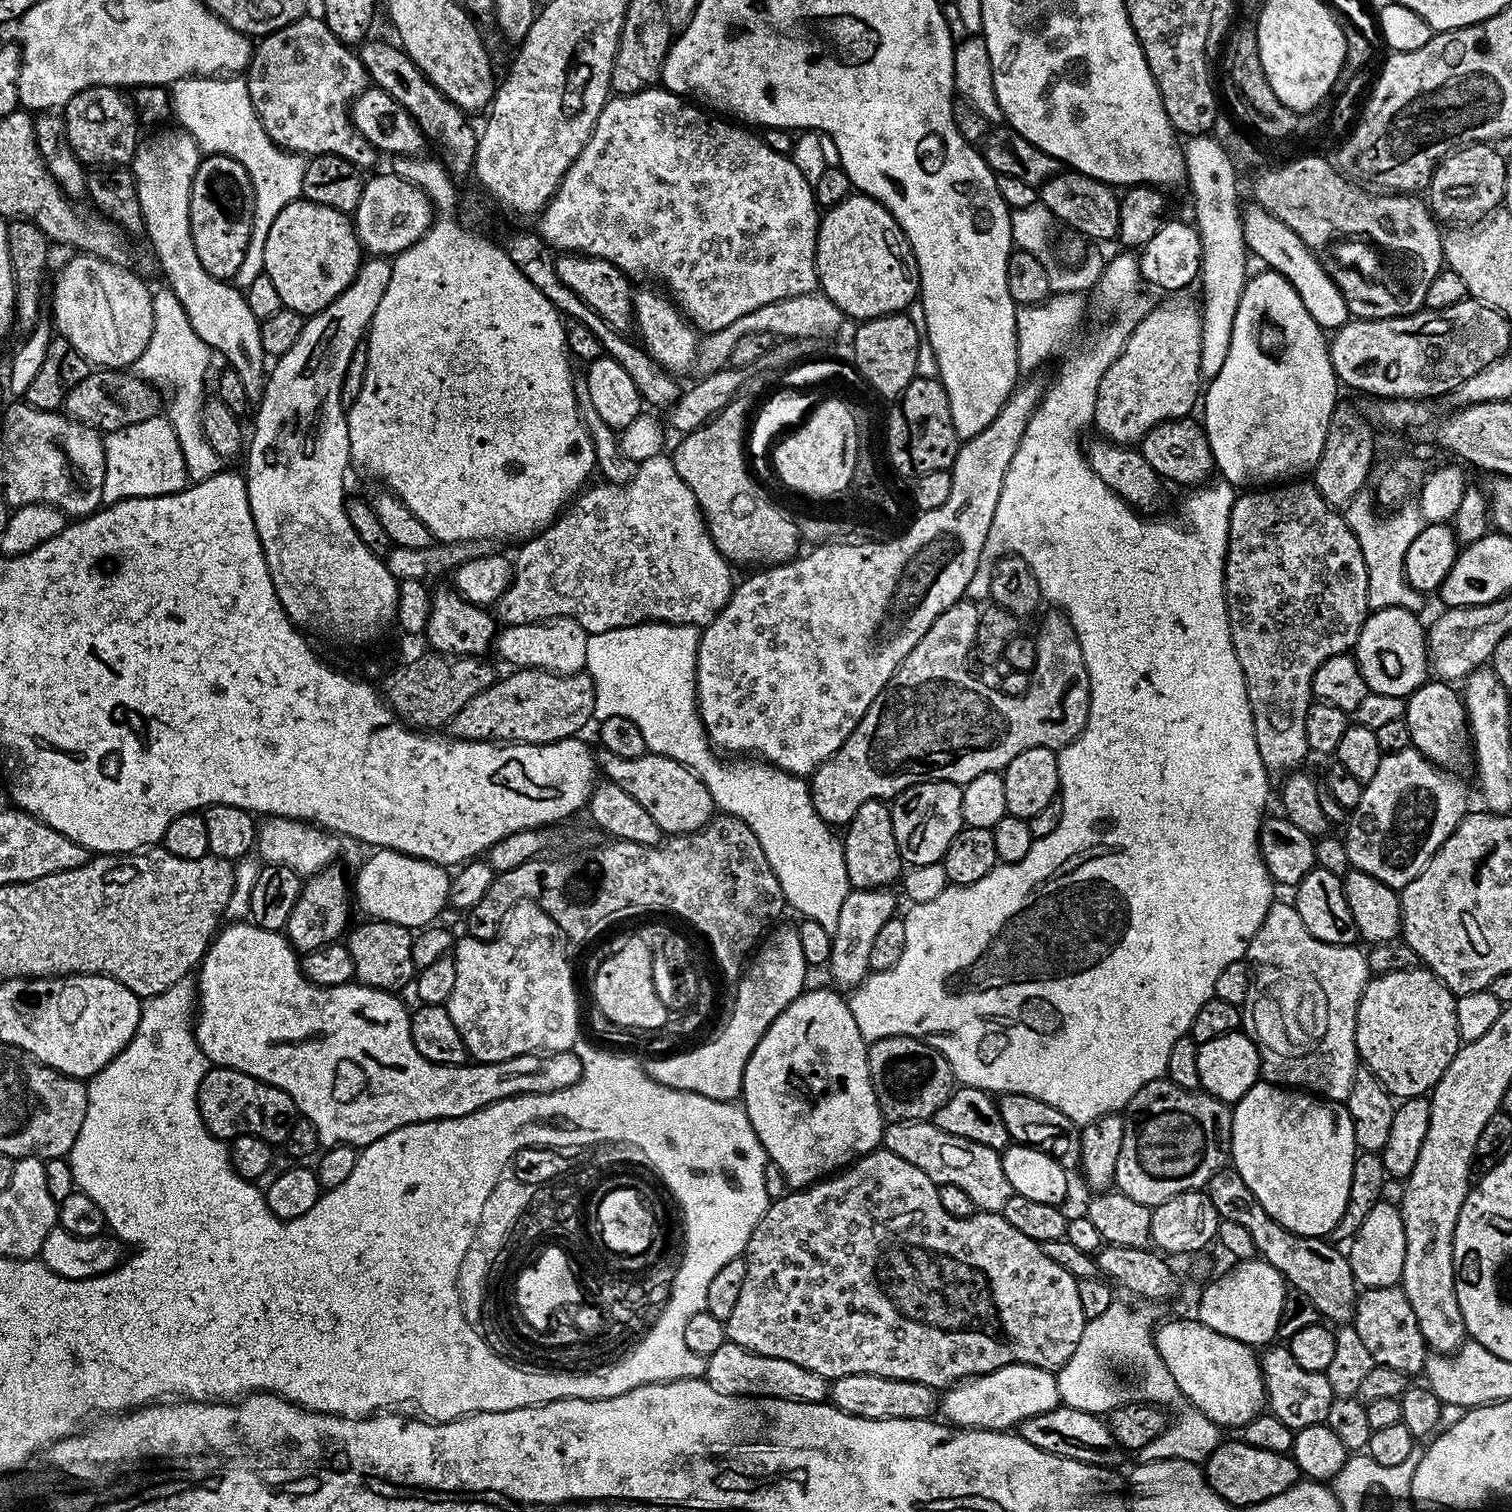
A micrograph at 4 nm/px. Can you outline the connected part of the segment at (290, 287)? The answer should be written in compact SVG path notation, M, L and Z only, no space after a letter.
M299 198L288 204L274 218L274 224L267 235L265 246L264 274L268 275L278 290L278 296L285 309L299 312L304 318L323 310L346 286L354 282L362 263L360 239L356 237L353 221L345 213L330 206L315 204L314 201Z

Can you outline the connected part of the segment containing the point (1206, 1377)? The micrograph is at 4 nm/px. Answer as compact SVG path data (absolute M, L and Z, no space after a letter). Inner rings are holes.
M1195 1318L1166 1321L1160 1329L1155 1329L1154 1343L1156 1353L1162 1358L1166 1370L1170 1370L1170 1378L1174 1378L1181 1397L1206 1418L1219 1424L1221 1429L1243 1429L1244 1425L1265 1411L1264 1373L1260 1371L1257 1353L1252 1353L1255 1352L1253 1345L1243 1344L1234 1338L1226 1338L1226 1334L1210 1330L1210 1326Z

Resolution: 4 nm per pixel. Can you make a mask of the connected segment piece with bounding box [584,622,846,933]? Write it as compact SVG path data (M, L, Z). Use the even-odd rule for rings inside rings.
M649 622L647 624L635 624L629 628L619 628L618 630L606 630L605 632L593 632L586 642L586 662L584 667L594 682L594 717L597 721L606 718L614 718L621 716L622 718L630 718L630 722L634 722L634 726L638 726L638 730L642 730L642 738L646 738L646 746L648 752L653 756L665 756L666 758L674 758L682 766L686 766L691 772L696 772L700 776L700 781L705 784L712 795L712 803L721 813L736 816L742 822L746 822L746 826L750 826L750 830L754 830L754 834L758 838L758 842L762 842L762 854L766 854L766 862L770 862L770 866L774 870L774 874L778 878L778 882L782 886L782 894L786 901L787 907L792 908L806 920L813 920L822 925L827 932L833 933L838 924L838 912L842 907L842 902L846 895L846 858L844 857L844 846L839 835L836 836L833 829L824 819L817 814L812 805L812 789L807 779L792 776L789 772L783 772L780 768L775 768L759 758L724 758L728 760L719 760L715 756L713 745L710 743L708 733L704 731L704 724L700 721L700 710L696 707L696 655L698 654L698 646L700 645L701 629L694 624L658 624Z

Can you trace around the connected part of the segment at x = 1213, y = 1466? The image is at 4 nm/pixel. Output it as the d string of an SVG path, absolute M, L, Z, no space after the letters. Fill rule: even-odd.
M1225 1439L1203 1461L1202 1471L1216 1493L1227 1504L1232 1504L1237 1510L1246 1510L1251 1504L1261 1504L1294 1486L1301 1479L1300 1467L1291 1455L1270 1450L1258 1450L1258 1446L1250 1446L1243 1439Z

